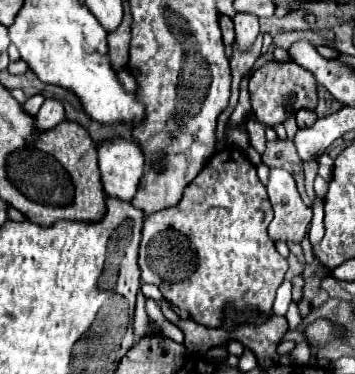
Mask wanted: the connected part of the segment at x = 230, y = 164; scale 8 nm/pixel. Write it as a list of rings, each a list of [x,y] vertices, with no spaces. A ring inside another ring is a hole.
[[[225,145],[185,187],[181,201],[173,209],[151,213],[145,219],[139,247],[141,281],[157,285],[167,301],[189,311],[193,321],[207,327],[221,325],[225,305],[233,305],[239,311],[257,309],[261,313],[271,313],[275,291],[283,283],[287,271],[287,259],[277,253],[275,243],[267,237],[267,225],[271,219],[273,211],[255,165],[237,145]]]

